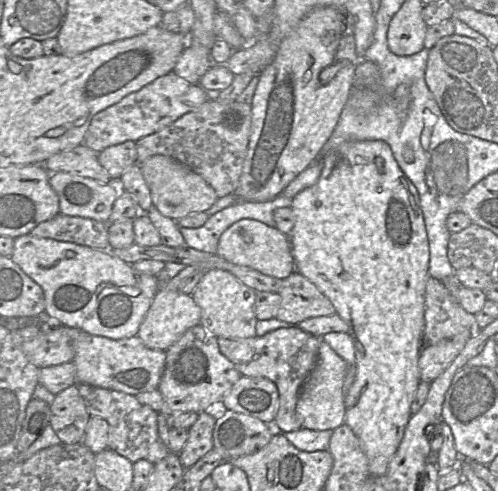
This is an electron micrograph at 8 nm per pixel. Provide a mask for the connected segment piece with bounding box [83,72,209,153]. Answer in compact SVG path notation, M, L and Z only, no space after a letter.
M170 72L94 115L83 145L99 153L107 147L126 141L137 142L162 130L182 115L198 109L208 100L206 91L199 84L191 84Z

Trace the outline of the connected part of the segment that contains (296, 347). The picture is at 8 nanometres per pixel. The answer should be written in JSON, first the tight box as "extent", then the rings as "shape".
{"extent":[217,326,320,433],"shape":[[[291,326],[252,338],[217,338],[217,343],[221,354],[235,365],[241,375],[264,377],[276,384],[279,400],[274,423],[278,428],[283,433],[300,430],[302,423],[296,416],[296,404],[304,382],[317,364],[320,338],[298,326]]]}

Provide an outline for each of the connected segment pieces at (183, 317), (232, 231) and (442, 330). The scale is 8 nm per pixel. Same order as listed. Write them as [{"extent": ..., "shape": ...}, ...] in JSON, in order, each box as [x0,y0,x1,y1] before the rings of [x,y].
[{"extent":[137,265,204,351],"shape":[[[189,265],[181,270],[175,277],[161,284],[137,334],[148,348],[166,351],[187,330],[194,326],[201,325],[200,307],[194,302],[192,295],[179,291],[181,281],[198,272],[202,273],[204,271],[197,266]]]},{"extent":[216,219,295,280],"shape":[[[242,219],[229,227],[219,239],[216,254],[235,265],[282,280],[295,271],[289,237],[254,219]]]},{"extent":[424,277,481,345],"shape":[[[429,277],[426,282],[424,299],[424,340],[426,345],[434,345],[442,340],[451,339],[463,331],[470,331],[473,336],[477,330],[481,330],[477,326],[475,316],[461,306],[442,281]]]}]

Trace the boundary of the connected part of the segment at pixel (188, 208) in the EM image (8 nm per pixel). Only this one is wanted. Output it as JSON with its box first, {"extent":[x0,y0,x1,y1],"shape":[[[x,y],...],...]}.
{"extent":[139,155,218,221],"shape":[[[153,155],[139,166],[150,190],[153,206],[174,221],[192,213],[207,212],[218,199],[215,190],[199,174],[168,156]]]}

